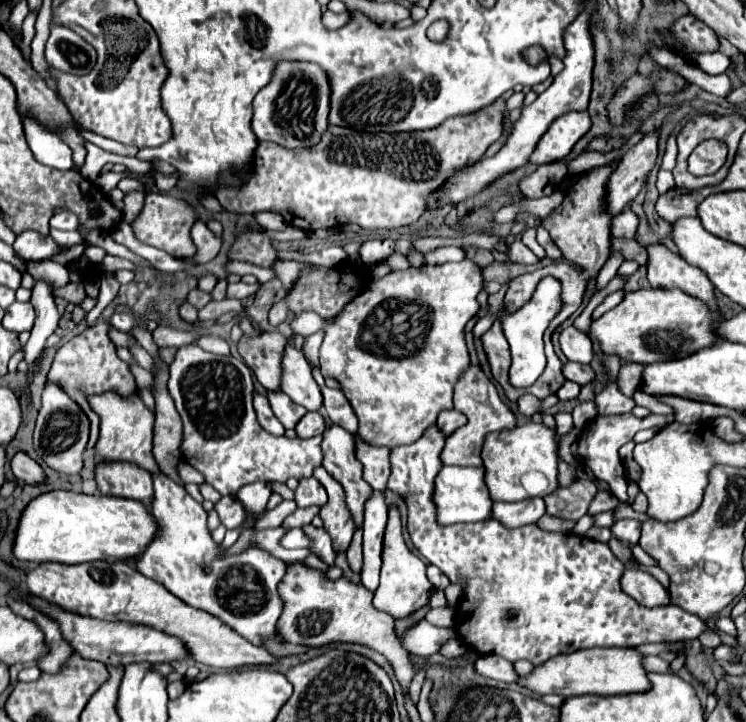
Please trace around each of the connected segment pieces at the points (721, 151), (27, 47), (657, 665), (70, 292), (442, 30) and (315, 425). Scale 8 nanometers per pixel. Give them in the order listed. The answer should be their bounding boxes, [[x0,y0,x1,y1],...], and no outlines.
[[688,140,726,176],[20,10,38,62],[644,656,668,672],[54,282,86,304],[428,20,449,42],[296,412,326,438]]

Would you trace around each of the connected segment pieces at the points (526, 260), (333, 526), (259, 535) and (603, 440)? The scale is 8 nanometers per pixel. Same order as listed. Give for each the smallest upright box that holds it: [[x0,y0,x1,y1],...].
[[508,240,540,264],[314,468,356,554],[228,526,288,558],[578,414,674,502]]

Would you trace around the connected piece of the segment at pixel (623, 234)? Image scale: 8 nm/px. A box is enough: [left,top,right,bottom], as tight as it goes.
[610,208,638,238]

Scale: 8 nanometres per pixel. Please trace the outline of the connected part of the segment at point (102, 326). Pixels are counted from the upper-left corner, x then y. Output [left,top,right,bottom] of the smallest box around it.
[48,322,136,404]

